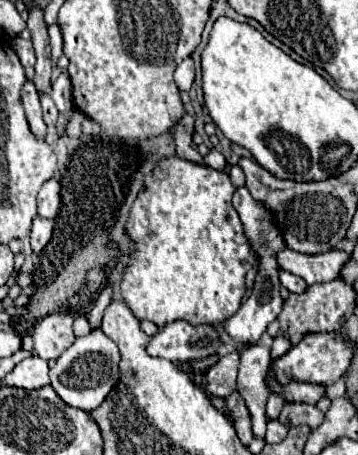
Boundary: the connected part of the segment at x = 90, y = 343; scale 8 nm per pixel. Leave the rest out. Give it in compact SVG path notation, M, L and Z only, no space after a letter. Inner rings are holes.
M96 328L88 336L76 338L74 344L62 352L62 356L56 360L56 366L50 368L50 380L56 394L68 406L90 412L106 400L108 392L112 392L116 386L116 380L120 380L120 350L116 348L114 340Z

